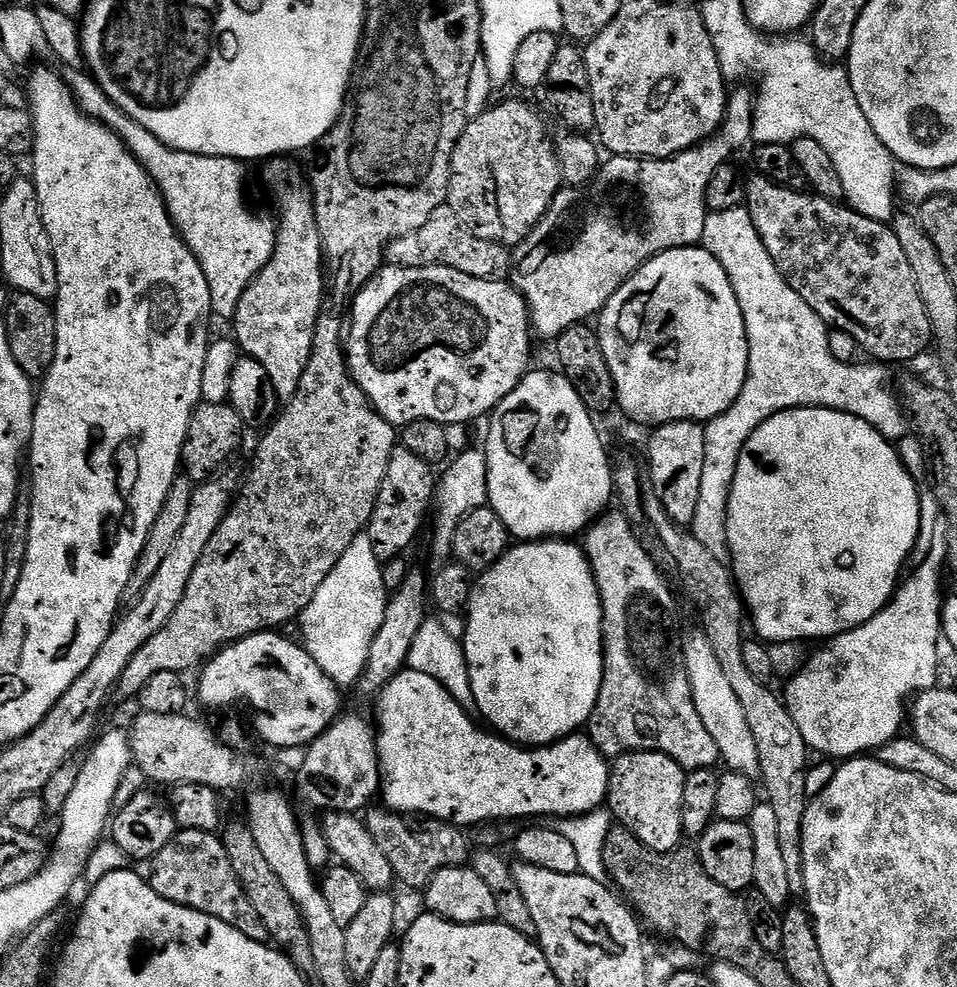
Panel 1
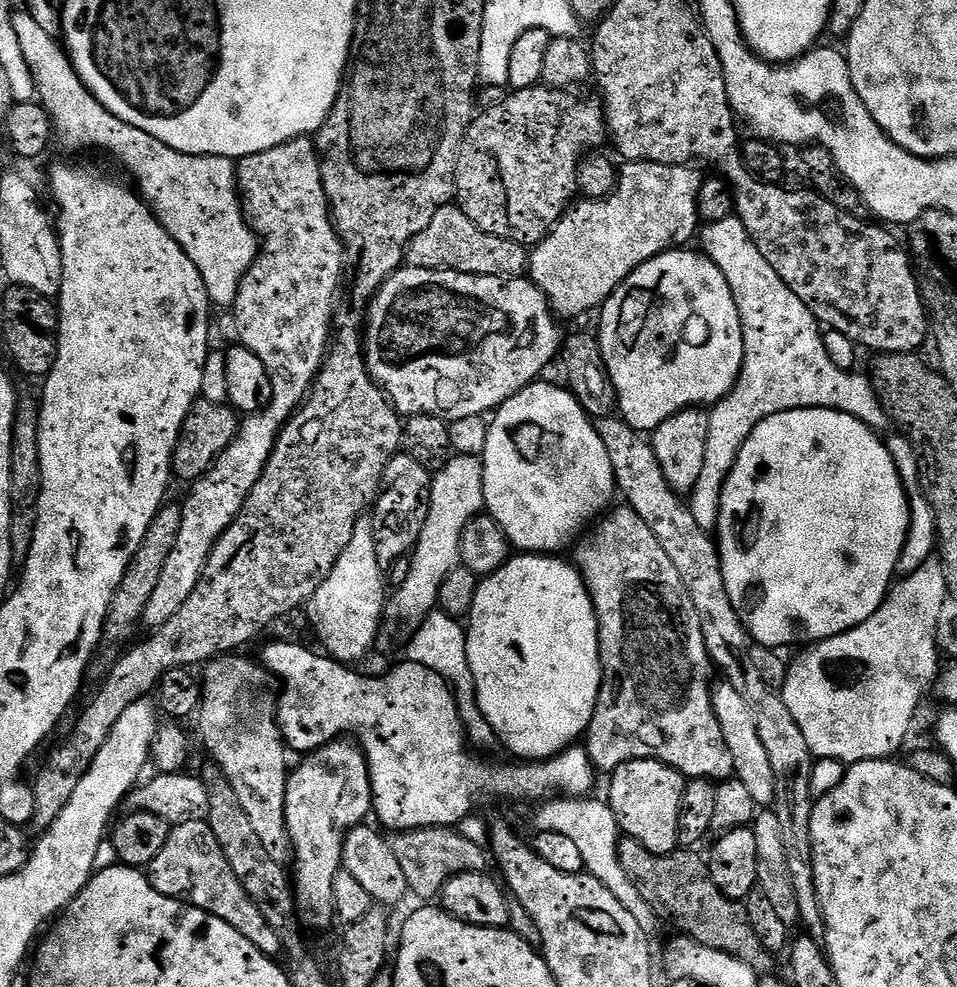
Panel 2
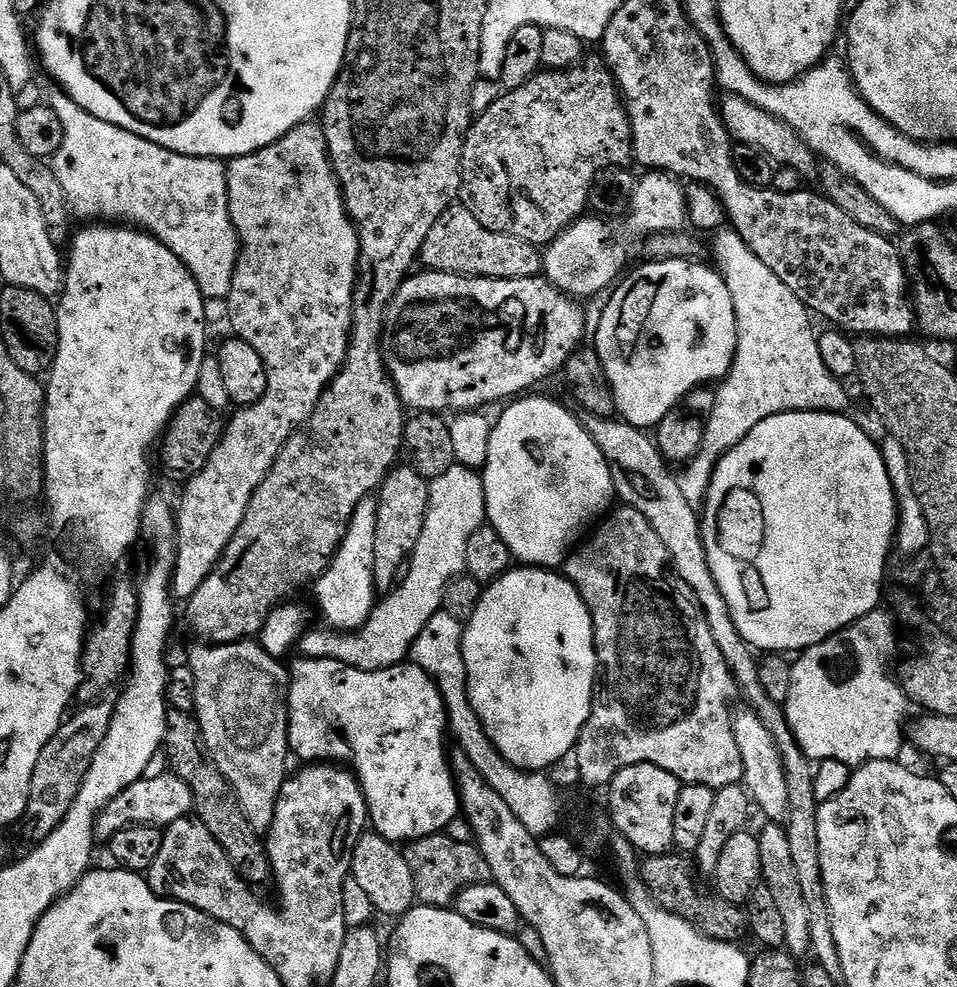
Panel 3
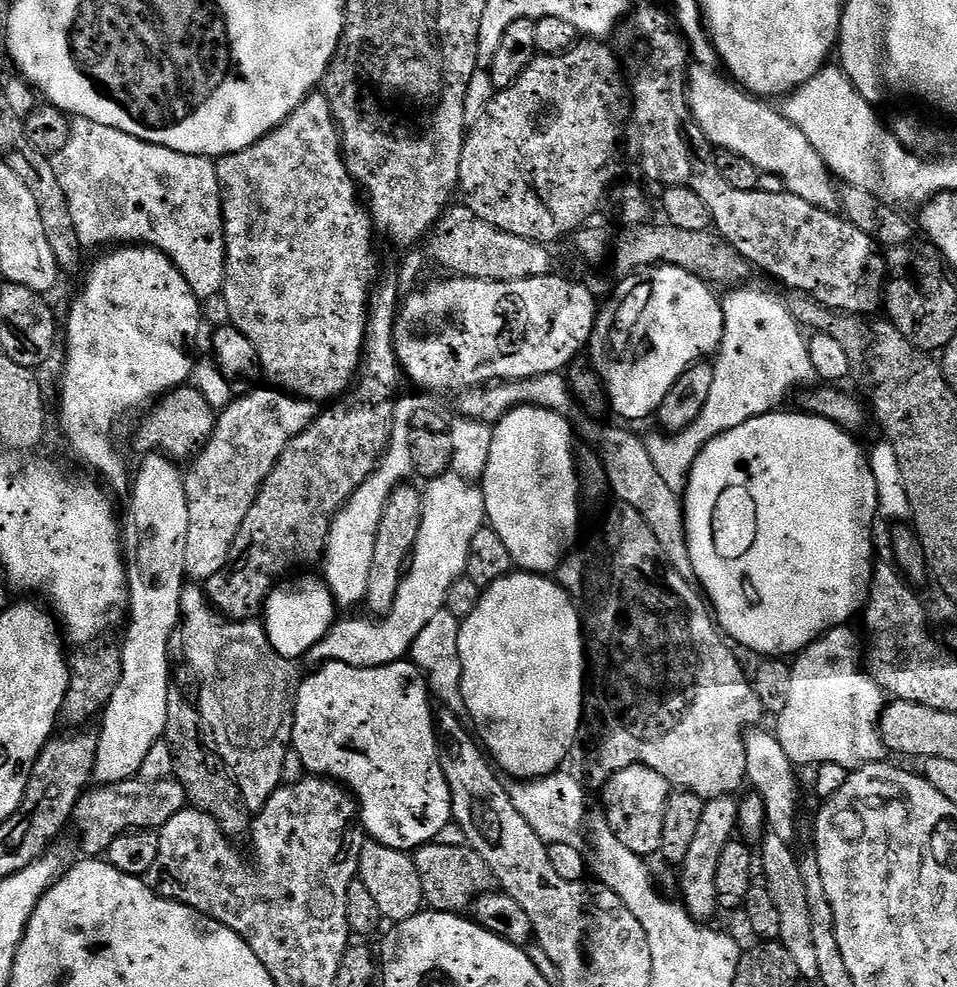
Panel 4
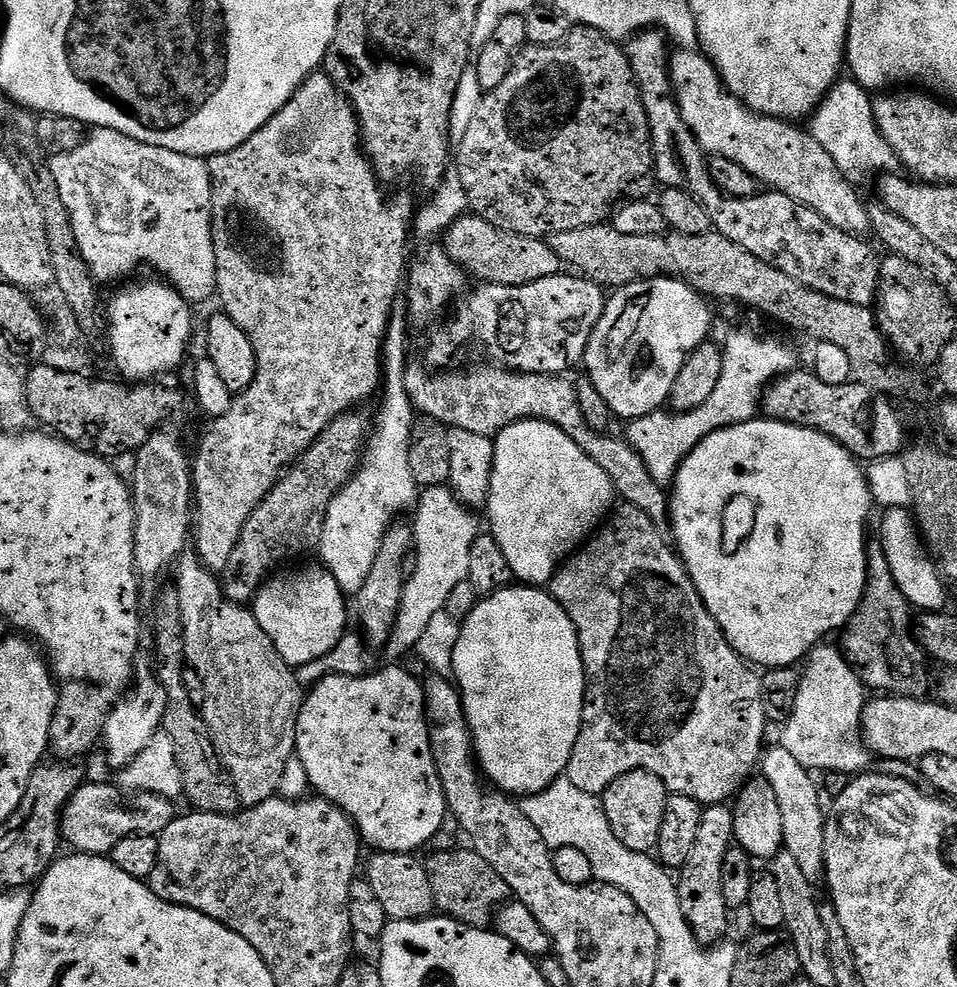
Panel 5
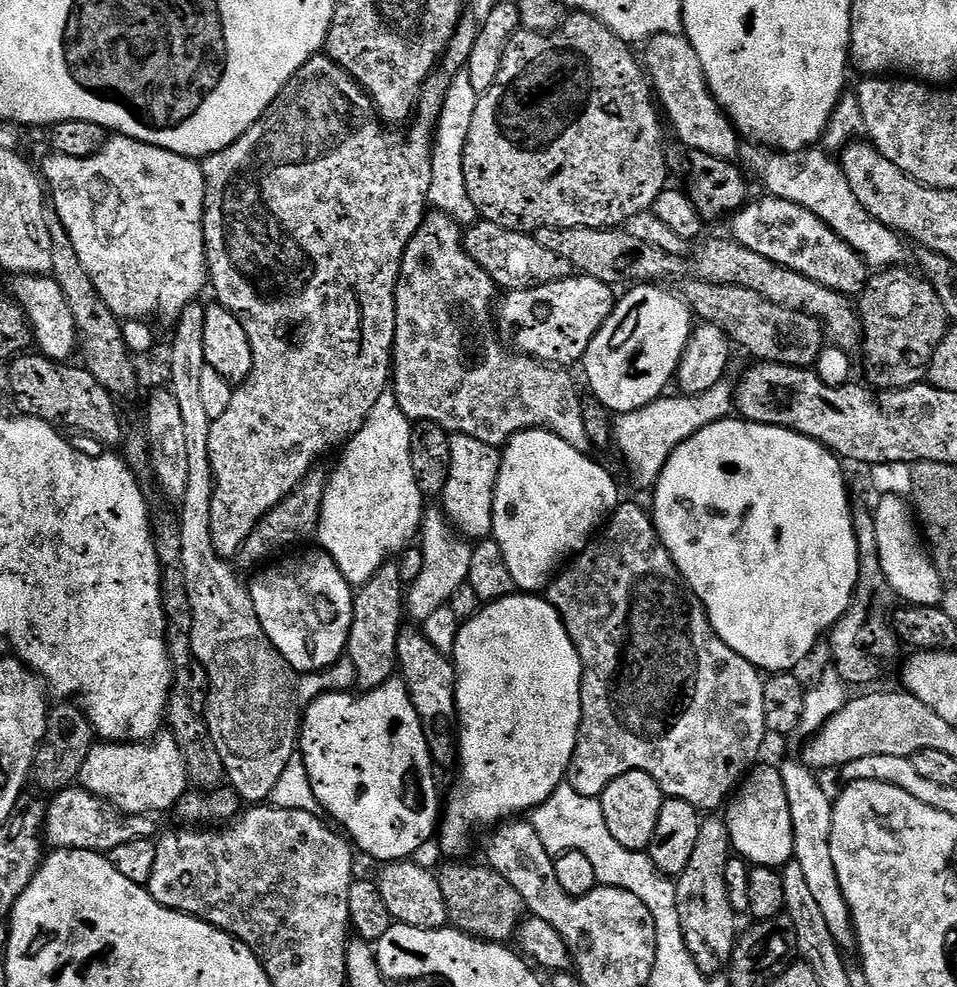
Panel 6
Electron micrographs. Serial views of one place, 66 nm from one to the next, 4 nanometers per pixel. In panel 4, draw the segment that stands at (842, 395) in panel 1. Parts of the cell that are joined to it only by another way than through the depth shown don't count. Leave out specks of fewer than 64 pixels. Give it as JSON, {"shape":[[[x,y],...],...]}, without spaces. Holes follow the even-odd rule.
{"shape":[[[737,287],[723,297],[724,338],[714,360],[714,386],[700,417],[681,434],[659,434],[644,440],[658,474],[678,494],[687,489],[700,452],[712,440],[779,409],[795,388],[817,379],[805,329],[794,319],[787,303],[764,288],[748,287]]]}

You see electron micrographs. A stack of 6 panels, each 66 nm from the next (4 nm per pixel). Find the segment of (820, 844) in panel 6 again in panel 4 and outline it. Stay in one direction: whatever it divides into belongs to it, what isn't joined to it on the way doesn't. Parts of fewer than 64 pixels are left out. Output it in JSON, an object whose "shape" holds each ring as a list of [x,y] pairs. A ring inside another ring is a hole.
{"shape":[[[752,730],[745,735],[746,742],[746,770],[748,771],[747,783],[753,784],[755,795],[762,798],[766,806],[768,823],[771,835],[782,838],[783,840],[792,842],[795,841],[796,831],[800,828],[800,788],[796,785],[797,769],[792,764],[790,758],[786,756],[782,746],[771,731],[756,732],[760,730]]]}

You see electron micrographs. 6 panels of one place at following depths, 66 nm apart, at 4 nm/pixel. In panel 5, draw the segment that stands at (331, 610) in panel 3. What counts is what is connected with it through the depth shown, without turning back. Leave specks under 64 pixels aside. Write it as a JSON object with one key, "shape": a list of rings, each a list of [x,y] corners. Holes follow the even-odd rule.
{"shape":[[[400,306],[393,308],[392,316],[388,320],[388,333],[384,339],[382,357],[380,409],[376,412],[376,420],[374,416],[360,467],[330,502],[326,526],[320,539],[319,559],[323,567],[328,568],[330,574],[334,574],[338,586],[346,594],[362,590],[366,574],[370,574],[370,566],[374,566],[374,558],[378,558],[382,538],[386,538],[388,529],[397,523],[399,516],[396,515],[407,508],[409,511],[418,499],[418,486],[414,482],[414,474],[410,474],[408,453],[414,409],[410,402],[410,394],[406,394],[404,381],[410,361],[408,352],[404,349],[408,344],[408,320],[404,317],[403,311],[405,312],[405,309]]]}

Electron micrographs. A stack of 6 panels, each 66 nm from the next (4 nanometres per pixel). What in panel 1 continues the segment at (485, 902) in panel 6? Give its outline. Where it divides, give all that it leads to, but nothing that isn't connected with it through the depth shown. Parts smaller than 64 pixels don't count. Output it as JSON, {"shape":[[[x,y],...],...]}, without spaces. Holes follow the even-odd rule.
{"shape":[[[372,806],[363,817],[365,826],[370,830],[370,838],[386,854],[390,866],[394,866],[394,874],[399,883],[408,888],[423,890],[438,874],[438,870],[447,868],[463,868],[469,863],[474,848],[463,827],[447,824],[445,820],[431,818],[413,818],[408,814],[392,811],[387,806]]]}

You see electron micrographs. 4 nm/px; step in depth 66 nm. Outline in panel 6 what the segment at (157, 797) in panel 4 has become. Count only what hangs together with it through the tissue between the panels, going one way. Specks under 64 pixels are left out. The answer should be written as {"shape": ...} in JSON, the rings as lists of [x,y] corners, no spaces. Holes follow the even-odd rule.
{"shape":[[[79,786],[64,788],[55,793],[47,801],[47,806],[48,813],[44,819],[42,839],[52,850],[65,848],[107,854],[114,850],[114,846],[122,846],[135,840],[150,840],[157,835],[155,815],[143,816],[119,812],[109,800],[95,796]]]}

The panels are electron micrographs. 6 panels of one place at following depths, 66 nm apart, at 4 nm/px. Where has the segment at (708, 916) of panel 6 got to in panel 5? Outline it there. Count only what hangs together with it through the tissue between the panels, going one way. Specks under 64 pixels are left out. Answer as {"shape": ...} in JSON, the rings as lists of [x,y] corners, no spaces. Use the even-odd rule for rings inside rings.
{"shape":[[[710,804],[704,808],[702,822],[698,822],[698,839],[690,849],[684,867],[679,869],[676,893],[682,906],[682,914],[699,944],[716,946],[725,939],[730,909],[723,898],[722,864],[729,848],[733,847],[734,814],[728,804]]]}

